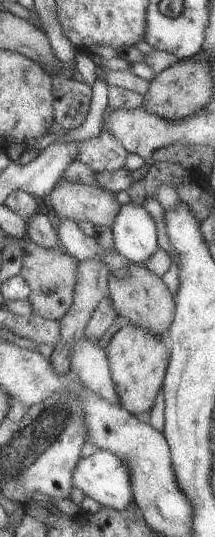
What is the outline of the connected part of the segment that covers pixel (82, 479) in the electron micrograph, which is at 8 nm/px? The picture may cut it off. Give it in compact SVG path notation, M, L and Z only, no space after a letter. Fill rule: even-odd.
M108 450L81 457L72 470L71 482L100 506L121 511L133 501L128 468Z

